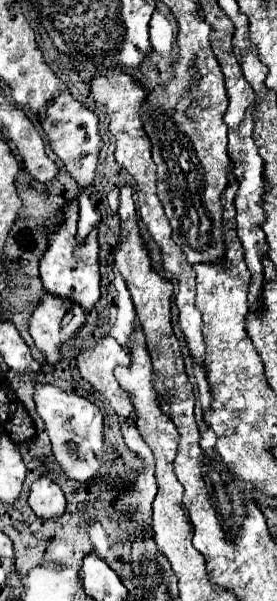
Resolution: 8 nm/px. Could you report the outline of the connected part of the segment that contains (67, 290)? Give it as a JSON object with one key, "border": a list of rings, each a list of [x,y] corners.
{"border":[[[71,202],[61,208],[61,224],[53,234],[49,234],[47,252],[43,254],[39,262],[39,272],[45,290],[51,290],[51,294],[69,296],[83,306],[83,310],[93,310],[93,306],[99,300],[99,246],[97,246],[97,228],[89,232],[89,236],[79,242],[77,240],[77,202]]]}

